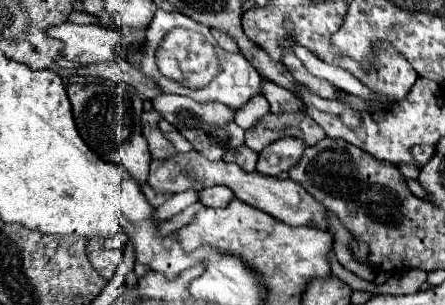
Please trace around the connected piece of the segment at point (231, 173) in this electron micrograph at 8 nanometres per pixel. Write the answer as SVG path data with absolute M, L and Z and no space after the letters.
M198 151L176 153L174 157L168 157L168 159L152 159L148 183L156 191L164 191L164 193L180 193L180 191L186 191L186 189L202 191L206 187L226 185L226 187L230 187L234 191L234 195L240 201L246 201L252 207L262 209L262 211L274 215L276 219L282 219L284 223L290 223L292 227L316 225L316 227L328 229L326 207L322 203L318 203L312 195L308 195L306 189L300 187L298 183L294 183L292 179L268 177L268 175L262 175L258 171L246 173L236 163L224 163L222 159L220 161L210 161Z

